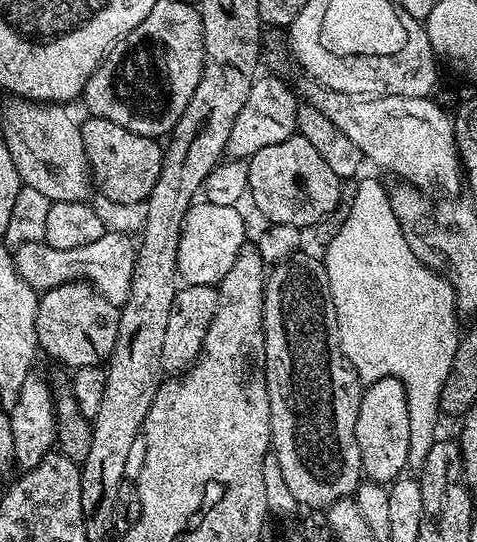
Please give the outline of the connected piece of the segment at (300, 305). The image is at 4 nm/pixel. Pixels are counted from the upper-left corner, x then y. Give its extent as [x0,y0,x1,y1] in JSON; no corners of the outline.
[265,251,363,511]

